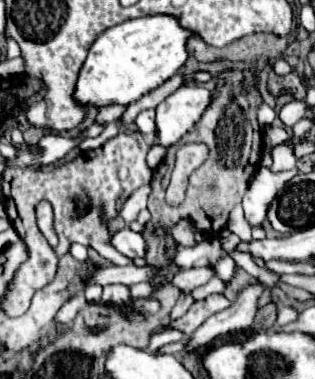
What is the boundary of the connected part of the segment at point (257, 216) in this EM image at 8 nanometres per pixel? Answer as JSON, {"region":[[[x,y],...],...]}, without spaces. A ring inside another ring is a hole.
{"region":[[[259,168],[257,174],[253,174],[249,182],[249,190],[243,198],[245,220],[249,222],[251,228],[263,228],[263,224],[267,222],[267,210],[273,198],[277,198],[277,194],[281,192],[281,186],[285,186],[285,182],[289,182],[289,178],[293,178],[295,174],[299,174],[297,168],[285,170],[285,172]]]}

